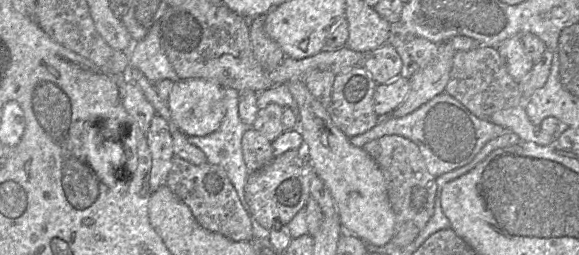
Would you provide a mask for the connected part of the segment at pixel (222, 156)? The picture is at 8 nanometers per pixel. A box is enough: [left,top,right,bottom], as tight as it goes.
[187,89,269,238]

